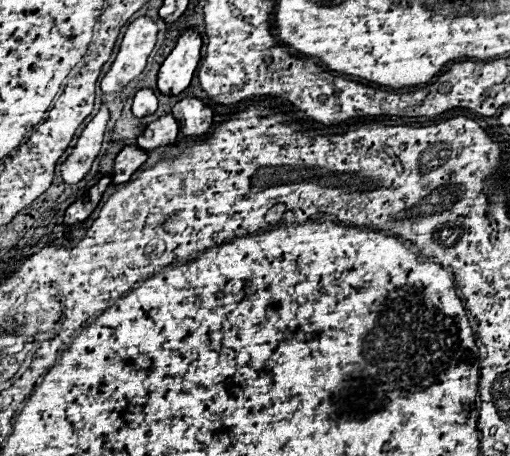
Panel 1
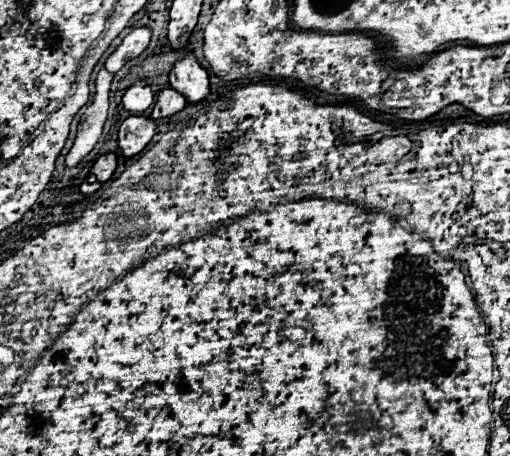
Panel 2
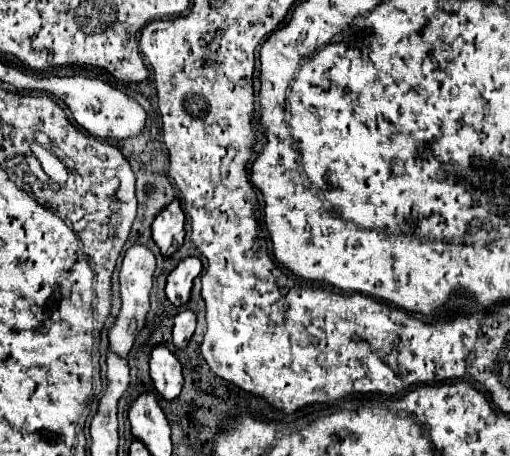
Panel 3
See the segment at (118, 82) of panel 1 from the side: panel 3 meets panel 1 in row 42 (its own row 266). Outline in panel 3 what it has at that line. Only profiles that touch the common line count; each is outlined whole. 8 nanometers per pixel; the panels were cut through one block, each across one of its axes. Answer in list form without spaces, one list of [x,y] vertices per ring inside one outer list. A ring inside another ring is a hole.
[[[130,246],[124,254],[122,260],[122,268],[118,274],[120,280],[120,298],[122,298],[122,306],[120,306],[120,314],[114,322],[114,326],[108,330],[108,340],[110,340],[110,348],[116,348],[116,352],[120,352],[124,358],[128,358],[130,348],[134,346],[134,338],[136,334],[144,328],[144,318],[148,314],[150,302],[148,302],[148,294],[152,288],[152,274],[156,268],[156,258],[154,254],[146,248],[146,246]]]

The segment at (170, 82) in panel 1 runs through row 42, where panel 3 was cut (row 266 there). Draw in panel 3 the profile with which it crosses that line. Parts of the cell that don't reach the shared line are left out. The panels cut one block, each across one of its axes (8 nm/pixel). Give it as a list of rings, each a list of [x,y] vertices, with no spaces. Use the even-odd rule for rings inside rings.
[[[182,258],[166,280],[166,296],[174,306],[182,306],[190,298],[192,282],[200,274],[202,262],[198,258]]]

